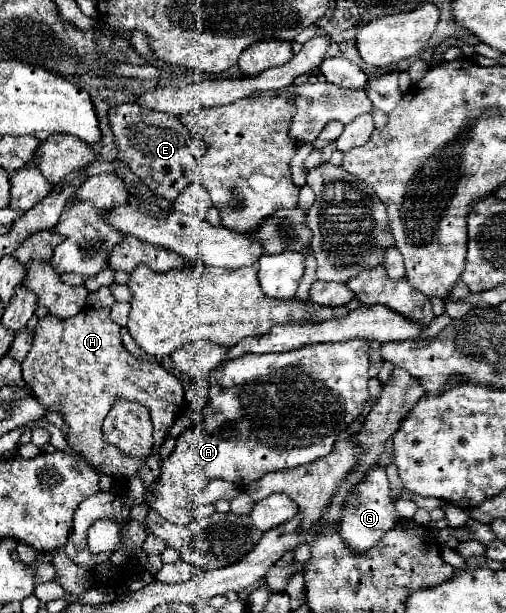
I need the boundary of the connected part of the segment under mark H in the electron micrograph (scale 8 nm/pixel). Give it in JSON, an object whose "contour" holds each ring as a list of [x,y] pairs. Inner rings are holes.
{"contour":[[[86,308],[66,322],[58,322],[58,318],[40,318],[32,350],[22,362],[22,378],[36,400],[64,418],[68,426],[68,434],[64,438],[70,448],[122,488],[132,476],[138,476],[144,462],[124,458],[116,448],[102,440],[102,420],[110,412],[114,400],[130,400],[150,410],[154,426],[154,454],[164,444],[184,404],[184,388],[174,374],[162,370],[158,364],[140,362],[126,352],[120,342],[120,326],[110,318],[108,308]]]}

